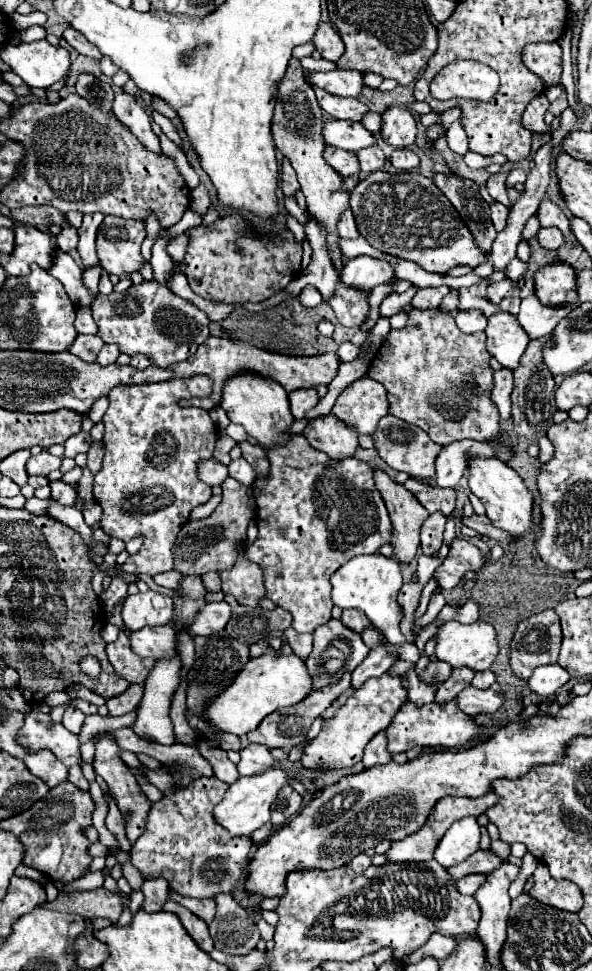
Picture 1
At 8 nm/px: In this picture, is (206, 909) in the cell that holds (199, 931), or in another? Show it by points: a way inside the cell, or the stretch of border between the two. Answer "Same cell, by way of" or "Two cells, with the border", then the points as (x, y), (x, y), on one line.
Two cells, with the border (169, 899), (175, 900), (175, 903), (182, 904), (183, 907), (188, 908), (190, 912), (193, 912), (199, 919), (202, 919), (209, 925)

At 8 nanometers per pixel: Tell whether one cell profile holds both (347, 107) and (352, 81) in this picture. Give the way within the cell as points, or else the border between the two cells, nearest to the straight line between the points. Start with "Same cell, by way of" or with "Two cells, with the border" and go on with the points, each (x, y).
Two cells, with the border (313, 87), (323, 88), (324, 90), (326, 90), (326, 92), (334, 94), (334, 96), (361, 99)

